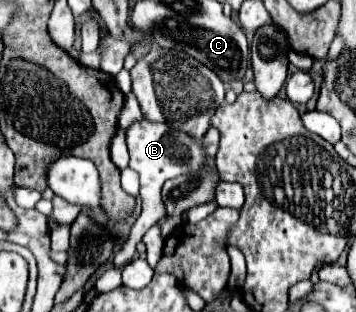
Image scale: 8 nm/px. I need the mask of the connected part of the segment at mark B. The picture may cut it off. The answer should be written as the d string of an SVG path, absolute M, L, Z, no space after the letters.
M143 118L139 122L131 124L125 130L125 134L127 134L127 146L129 146L129 156L131 156L129 168L139 172L139 178L141 178L143 212L137 218L137 222L133 224L125 244L115 254L115 260L113 260L115 266L123 266L133 258L135 246L141 242L143 234L163 216L163 202L161 202L163 182L169 180L169 178L175 178L183 172L197 172L197 170L203 170L207 166L207 152L205 152L203 144L199 140L193 140L191 136L185 136L183 132L167 128L167 124L159 124L159 122L151 122L151 120Z

